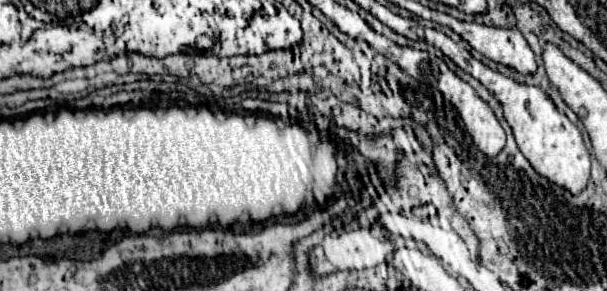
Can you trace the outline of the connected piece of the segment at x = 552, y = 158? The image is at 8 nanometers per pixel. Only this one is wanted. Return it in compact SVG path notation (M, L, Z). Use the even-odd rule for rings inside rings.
M453 44L449 58L463 72L477 78L499 100L499 104L503 108L503 116L513 130L513 136L517 140L521 154L529 160L529 164L535 168L537 174L541 174L549 182L565 188L573 196L577 196L579 192L585 190L585 186L589 182L591 160L589 160L589 152L583 144L581 132L577 130L577 126L573 122L569 122L569 118L565 114L561 114L555 108L555 104L545 96L545 92L541 88L519 84L499 72L493 72L491 68L487 68L485 64L475 60L467 50L459 48L457 44Z

